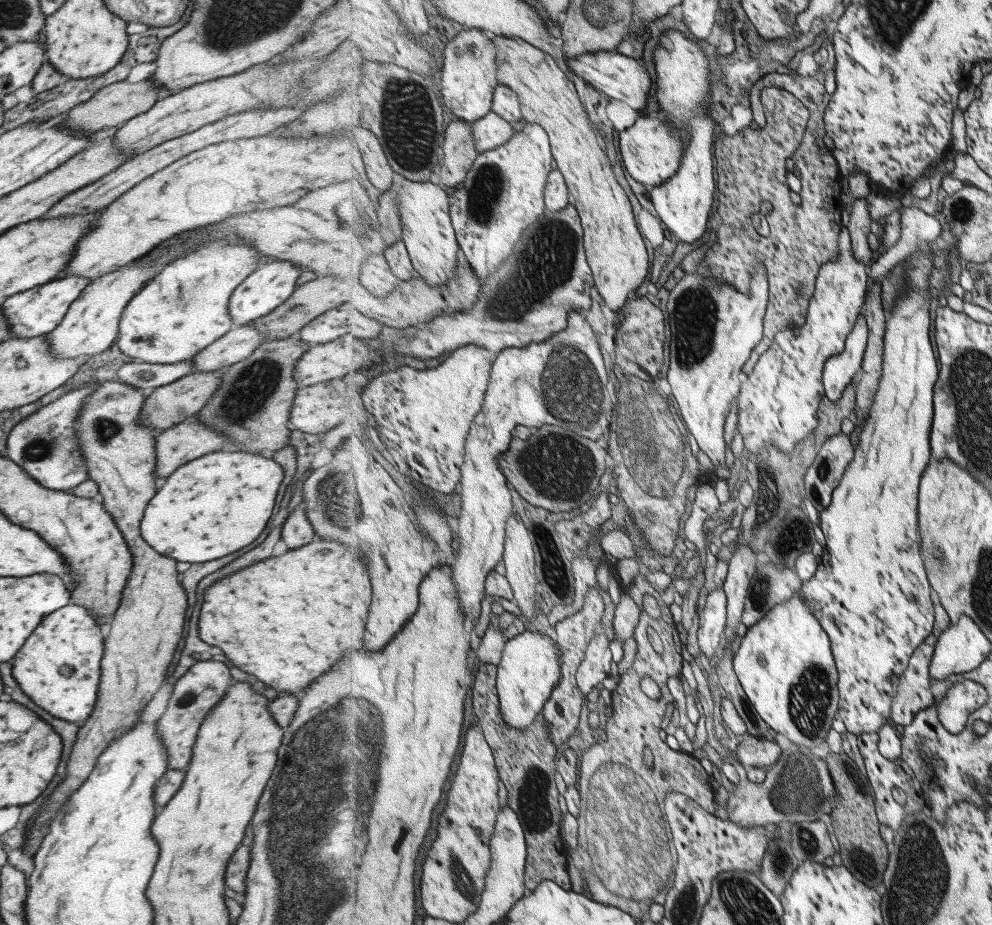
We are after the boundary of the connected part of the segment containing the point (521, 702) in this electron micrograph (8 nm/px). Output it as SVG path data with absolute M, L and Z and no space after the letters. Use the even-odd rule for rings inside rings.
M524 631L507 641L503 659L498 665L498 695L502 715L509 726L533 728L546 702L562 680L562 656L559 645L542 631Z

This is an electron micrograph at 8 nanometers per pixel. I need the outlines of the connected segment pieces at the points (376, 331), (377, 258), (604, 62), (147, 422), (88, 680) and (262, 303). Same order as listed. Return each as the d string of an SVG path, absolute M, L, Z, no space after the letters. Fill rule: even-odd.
M339 305L311 319L299 330L297 338L310 346L343 336L350 339L358 338L364 342L377 338L382 333L384 325L381 320L363 314L357 306L350 310L349 306Z
M370 252L362 266L358 282L377 297L389 296L402 280L393 272L385 254L377 255Z
M614 51L585 53L579 58L563 57L570 70L584 78L589 85L602 91L609 98L622 100L630 104L635 110L643 110L647 106L649 92L653 88L653 80L651 80L651 76L643 72L643 67L637 60Z
M223 370L209 373L191 373L177 378L170 384L155 388L141 405L140 413L138 414L139 423L143 424L143 427L159 430L161 433L186 419L193 418L194 414L209 402L209 398L215 394L215 390L219 390L217 386L221 384L221 374L223 374Z
M68 603L45 616L11 660L11 674L23 694L53 718L80 724L94 709L104 649L98 626L85 607Z
M269 261L250 272L234 289L228 298L228 315L233 326L245 325L264 314L270 313L290 296L296 287L295 280L300 272L290 261Z

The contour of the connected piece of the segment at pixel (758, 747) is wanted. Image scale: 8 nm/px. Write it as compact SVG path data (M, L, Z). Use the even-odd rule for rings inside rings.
M745 733L745 740L741 741L737 748L737 759L746 768L770 768L778 763L783 748L773 738L753 736Z

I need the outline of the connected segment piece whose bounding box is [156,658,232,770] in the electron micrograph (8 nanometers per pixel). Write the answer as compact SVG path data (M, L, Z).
M210 658L192 664L174 682L166 709L156 721L158 739L165 749L167 769L182 770L186 767L203 717L224 697L224 692L231 681L228 668L222 662Z

